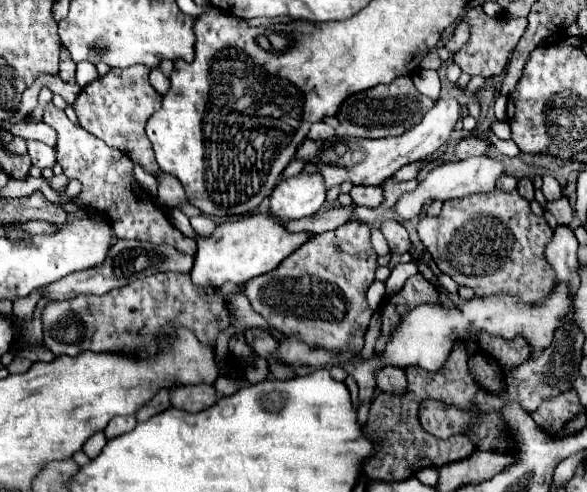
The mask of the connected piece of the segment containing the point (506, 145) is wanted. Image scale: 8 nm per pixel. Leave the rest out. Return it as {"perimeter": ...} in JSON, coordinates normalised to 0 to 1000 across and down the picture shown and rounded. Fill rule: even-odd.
{"perimeter":[[[836,260],[831,264],[831,283],[852,311],[862,317],[879,319],[882,315],[882,307],[886,309],[886,303],[874,285],[852,285],[843,276],[843,272],[840,272]]]}

